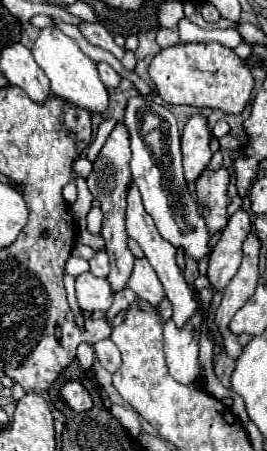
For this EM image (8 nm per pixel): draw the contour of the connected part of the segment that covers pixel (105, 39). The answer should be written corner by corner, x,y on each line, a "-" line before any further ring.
81,21
81,23
79,23
79,31
83,33
83,37
85,37
91,45
97,45
97,47
103,47
103,49
111,51
117,59
123,57
125,51
123,51
119,45
115,45
113,37
109,35
109,31
107,31
103,25
99,25
99,23
89,23
89,21

